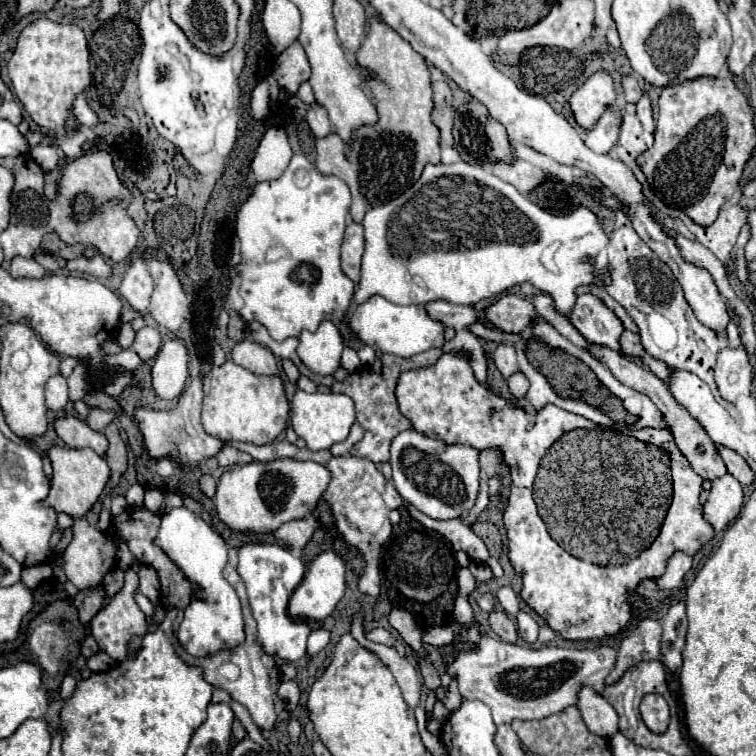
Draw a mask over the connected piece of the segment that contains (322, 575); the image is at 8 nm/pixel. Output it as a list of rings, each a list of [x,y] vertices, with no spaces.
[[[333,550],[321,552],[313,560],[313,564],[311,564],[309,572],[305,574],[303,582],[299,584],[299,588],[293,592],[291,602],[289,602],[289,614],[295,618],[301,618],[301,620],[325,620],[345,594],[345,588],[347,588],[345,574],[347,574],[347,562],[339,554],[335,554]]]

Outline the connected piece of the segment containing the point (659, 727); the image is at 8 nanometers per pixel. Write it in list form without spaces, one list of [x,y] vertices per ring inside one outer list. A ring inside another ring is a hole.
[[[647,694],[639,706],[641,720],[654,733],[661,734],[667,730],[670,722],[670,708],[667,700],[659,694]]]

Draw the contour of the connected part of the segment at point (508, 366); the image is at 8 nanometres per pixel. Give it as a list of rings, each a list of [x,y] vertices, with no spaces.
[[[499,344],[497,350],[493,352],[493,362],[497,366],[497,370],[509,378],[511,374],[519,372],[519,366],[517,366],[517,354],[515,354],[515,348],[511,344]]]

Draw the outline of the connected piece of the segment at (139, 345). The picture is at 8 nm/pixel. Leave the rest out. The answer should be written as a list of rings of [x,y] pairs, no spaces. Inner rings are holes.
[[[145,326],[143,330],[137,332],[133,348],[135,348],[135,352],[137,352],[143,360],[149,360],[149,358],[155,358],[155,356],[157,356],[157,352],[159,352],[159,348],[161,348],[161,340],[163,340],[163,336],[161,336],[161,332],[159,332],[157,328]]]

